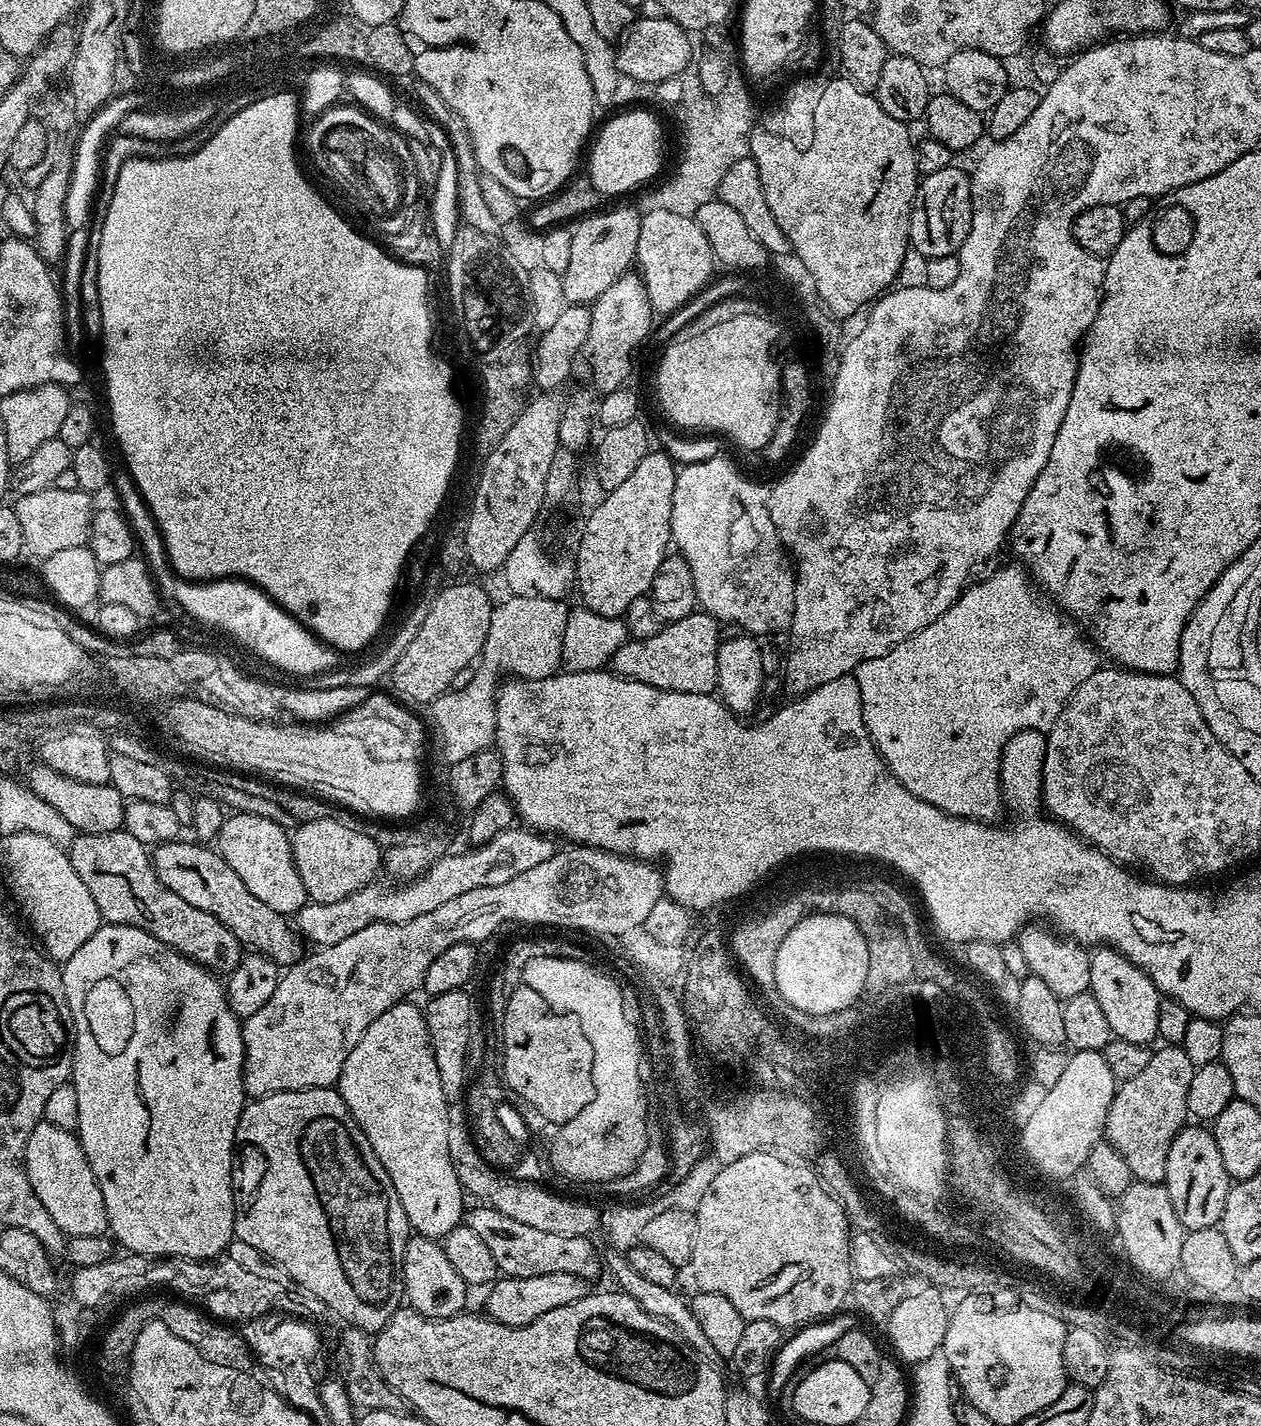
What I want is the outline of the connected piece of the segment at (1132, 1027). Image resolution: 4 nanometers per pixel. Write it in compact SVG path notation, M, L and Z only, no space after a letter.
M1097 947L1091 957L1090 991L1094 998L1098 998L1098 1006L1106 1017L1106 1023L1110 1025L1113 1037L1126 1042L1151 1045L1157 1039L1158 1006L1162 993L1137 964L1130 962L1130 958L1126 958L1115 948Z

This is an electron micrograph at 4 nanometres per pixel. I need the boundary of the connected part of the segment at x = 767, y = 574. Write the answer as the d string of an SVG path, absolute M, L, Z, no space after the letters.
M717 455L708 461L694 462L693 464L683 465L677 471L676 481L674 482L674 506L670 506L670 530L672 531L672 544L677 548L679 555L683 556L687 562L690 574L693 575L694 590L696 591L696 603L703 611L708 612L715 620L737 624L737 629L751 634L757 638L772 636L775 632L787 633L792 627L794 618L794 590L796 589L796 573L789 557L786 555L786 549L780 541L780 532L774 526L770 518L768 509L768 492L760 484L755 484L752 480L747 480L734 465L728 460L723 460L723 455Z

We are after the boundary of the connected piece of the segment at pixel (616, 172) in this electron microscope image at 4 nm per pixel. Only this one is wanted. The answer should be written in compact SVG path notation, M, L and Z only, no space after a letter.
M620 112L610 117L601 128L599 125L587 156L588 181L597 188L601 197L620 196L659 174L660 163L664 160L664 132L648 112Z

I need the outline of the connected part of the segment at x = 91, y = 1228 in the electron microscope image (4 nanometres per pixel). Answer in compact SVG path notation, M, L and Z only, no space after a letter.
M43 1122L34 1126L26 1142L24 1165L33 1194L38 1196L53 1222L63 1230L65 1237L78 1234L103 1236L108 1232L106 1202L76 1132L67 1132Z

